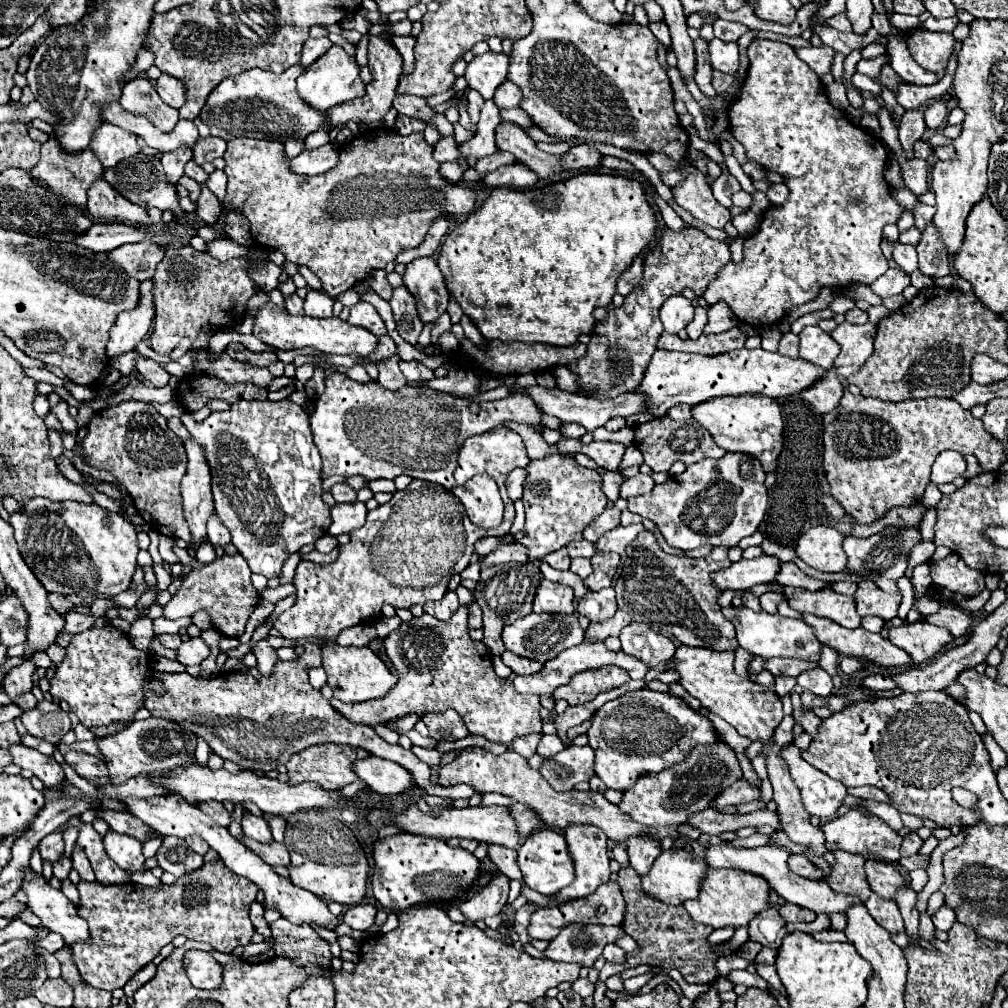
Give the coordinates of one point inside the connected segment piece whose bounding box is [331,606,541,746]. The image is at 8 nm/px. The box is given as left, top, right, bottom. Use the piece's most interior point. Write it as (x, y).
(440, 667)

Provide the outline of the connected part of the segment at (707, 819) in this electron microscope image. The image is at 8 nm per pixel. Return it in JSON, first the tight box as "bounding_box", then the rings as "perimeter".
{"bounding_box":[687,808,779,836],"perimeter":[[[707,808],[697,816],[691,816],[687,824],[711,836],[721,836],[725,832],[737,832],[739,828],[745,826],[763,826],[763,824],[771,824],[775,830],[779,830],[777,814],[771,810],[759,810],[753,814],[723,814],[717,812],[715,808]]]}

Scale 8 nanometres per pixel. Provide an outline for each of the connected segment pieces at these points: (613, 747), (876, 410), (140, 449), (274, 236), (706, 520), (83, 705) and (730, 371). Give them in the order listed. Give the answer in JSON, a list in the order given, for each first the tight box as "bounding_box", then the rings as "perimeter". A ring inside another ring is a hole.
[{"bounding_box":[587,688,721,792],"perimeter":[[[649,688],[627,692],[607,702],[605,706],[601,706],[593,716],[593,724],[587,736],[589,736],[589,746],[595,748],[595,774],[605,782],[607,788],[619,790],[619,792],[625,792],[627,788],[631,788],[641,774],[663,772],[675,764],[681,764],[683,760],[687,760],[687,756],[691,754],[691,748],[695,746],[721,744],[721,736],[707,716],[699,714],[683,698],[671,692],[655,692]]]},{"bounding_box":[823,388,1005,526],"perimeter":[[[845,388],[839,408],[823,414],[823,470],[831,496],[861,526],[881,520],[893,508],[919,504],[931,482],[933,462],[947,448],[975,454],[983,472],[999,470],[1005,460],[1003,446],[957,400],[881,402],[853,396]]]},{"bounding_box":[73,400,191,542],"perimeter":[[[125,400],[117,406],[105,408],[101,412],[95,412],[91,422],[87,424],[87,436],[73,448],[73,452],[91,468],[111,472],[115,480],[127,490],[129,498],[133,500],[139,516],[157,532],[169,536],[169,538],[181,538],[185,542],[191,540],[189,526],[183,518],[183,506],[181,506],[181,478],[187,470],[187,454],[183,448],[183,442],[175,436],[173,430],[167,426],[167,418],[161,416],[149,402],[141,400]]]},{"bounding_box":[221,128,475,298],"perimeter":[[[375,128],[375,130],[365,130],[363,134],[359,134],[359,138],[353,138],[349,144],[343,144],[339,148],[339,162],[335,168],[331,168],[329,172],[325,174],[319,174],[319,176],[303,176],[303,174],[295,174],[291,168],[289,168],[289,158],[285,156],[285,146],[283,142],[279,140],[255,140],[255,138],[233,138],[227,142],[227,150],[225,150],[225,174],[229,178],[229,184],[227,184],[227,196],[225,196],[225,202],[223,202],[223,212],[221,212],[221,218],[225,216],[225,212],[237,212],[241,216],[245,216],[249,220],[249,226],[251,226],[251,240],[255,246],[261,246],[263,250],[277,250],[281,252],[289,262],[295,262],[295,264],[305,264],[309,266],[323,282],[323,290],[335,298],[339,296],[341,292],[345,290],[351,290],[355,286],[355,282],[361,282],[365,280],[365,276],[375,270],[375,268],[385,268],[387,262],[395,260],[397,254],[401,254],[403,250],[407,248],[417,248],[423,244],[425,240],[425,234],[429,230],[429,226],[433,224],[433,220],[439,216],[439,214],[467,214],[471,212],[473,204],[475,204],[475,192],[463,184],[455,184],[451,186],[449,182],[445,182],[441,176],[439,176],[439,164],[433,160],[433,146],[429,146],[425,140],[423,140],[423,134],[409,134],[409,136],[401,136],[397,134],[395,130],[389,130],[389,128]]]},{"bounding_box":[627,452,767,550],"perimeter":[[[727,452],[719,460],[701,460],[697,464],[687,466],[687,470],[679,476],[671,476],[667,482],[657,484],[651,492],[633,496],[627,500],[629,510],[653,520],[663,538],[669,542],[673,548],[681,550],[693,550],[701,546],[737,546],[741,538],[751,536],[757,526],[761,524],[765,510],[767,510],[767,488],[765,488],[765,472],[759,460],[751,454],[743,452]]]},{"bounding_box":[51,628,163,728],"perimeter":[[[89,628],[73,636],[63,662],[51,678],[51,696],[65,700],[69,710],[77,714],[79,722],[87,728],[131,720],[133,714],[143,708],[147,692],[163,694],[163,684],[159,684],[151,670],[151,656],[137,650],[129,634],[117,628]]]},{"bounding_box":[635,348,825,418],"perimeter":[[[741,348],[719,356],[657,350],[651,356],[647,364],[647,372],[643,374],[643,380],[639,388],[635,388],[635,392],[643,394],[647,400],[643,412],[653,418],[661,418],[665,416],[667,408],[675,404],[693,406],[715,396],[727,396],[727,394],[739,396],[749,392],[757,392],[769,398],[791,396],[809,388],[823,374],[825,374],[823,368],[817,368],[815,364],[803,358],[787,358],[787,356],[779,356],[779,352],[767,352],[763,348],[755,348],[755,350]]]}]

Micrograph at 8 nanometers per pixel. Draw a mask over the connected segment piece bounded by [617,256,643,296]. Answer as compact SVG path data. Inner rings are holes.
M637 256L637 258L633 260L633 264L619 276L617 292L619 292L621 296L627 296L635 286L639 286L641 278L643 278L643 258Z

